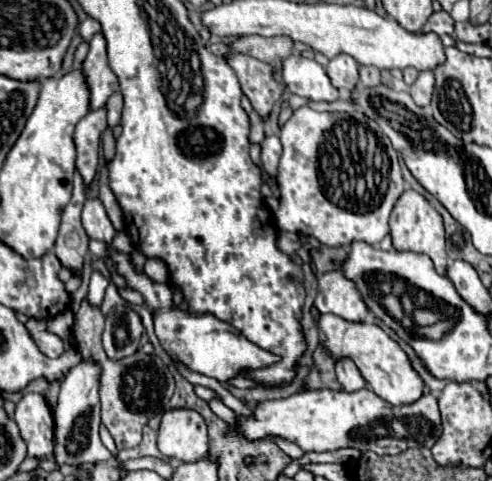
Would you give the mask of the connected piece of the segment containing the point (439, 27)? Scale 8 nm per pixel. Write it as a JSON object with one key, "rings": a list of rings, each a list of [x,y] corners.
{"rings":[[[439,11],[439,13],[433,13],[429,17],[429,21],[425,23],[423,31],[435,31],[437,35],[453,35],[455,31],[455,21],[453,17],[447,13],[447,11]]]}

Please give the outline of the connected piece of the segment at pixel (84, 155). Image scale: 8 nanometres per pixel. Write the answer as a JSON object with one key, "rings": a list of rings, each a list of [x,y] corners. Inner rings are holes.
{"rings":[[[91,109],[75,129],[75,147],[77,147],[77,169],[85,179],[85,185],[97,175],[99,165],[99,137],[107,129],[107,109]]]}

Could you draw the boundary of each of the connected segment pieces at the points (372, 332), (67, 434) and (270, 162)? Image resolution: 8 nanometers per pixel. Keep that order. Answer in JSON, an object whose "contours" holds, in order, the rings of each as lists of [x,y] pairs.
{"contours":[[[[319,315],[315,325],[317,325],[317,331],[323,335],[323,339],[319,341],[321,347],[335,361],[345,359],[345,357],[353,359],[363,379],[381,399],[393,405],[403,405],[403,403],[413,403],[421,397],[423,393],[421,377],[411,367],[405,351],[393,339],[389,339],[389,335],[381,327],[369,325],[369,323],[351,323],[337,315]]],[[[81,359],[77,367],[73,367],[59,391],[59,405],[53,411],[55,417],[55,461],[59,465],[79,465],[79,463],[97,463],[103,459],[111,459],[113,455],[103,447],[99,439],[101,425],[101,401],[99,401],[99,379],[101,365],[89,359]]],[[[277,135],[265,137],[261,141],[261,163],[265,171],[271,175],[271,183],[275,183],[275,173],[277,173],[277,163],[281,157],[281,141]]]]}

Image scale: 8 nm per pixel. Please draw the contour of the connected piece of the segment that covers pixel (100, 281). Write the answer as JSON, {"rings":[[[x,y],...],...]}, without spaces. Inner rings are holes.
{"rings":[[[93,273],[91,275],[91,281],[89,281],[89,291],[87,291],[87,303],[91,307],[101,307],[103,303],[103,297],[105,297],[105,287],[109,285],[109,281],[101,275],[101,273]]]}

